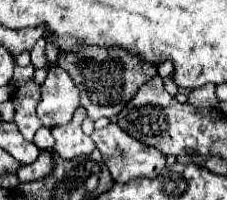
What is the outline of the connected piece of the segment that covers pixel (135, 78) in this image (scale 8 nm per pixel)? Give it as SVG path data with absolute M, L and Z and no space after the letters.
M83 47L79 55L59 55L59 67L69 71L81 93L81 107L87 109L87 115L93 121L99 117L119 115L121 109L135 97L139 87L157 75L155 67L143 67L143 63L139 63L139 59L131 59L127 51L103 47Z

